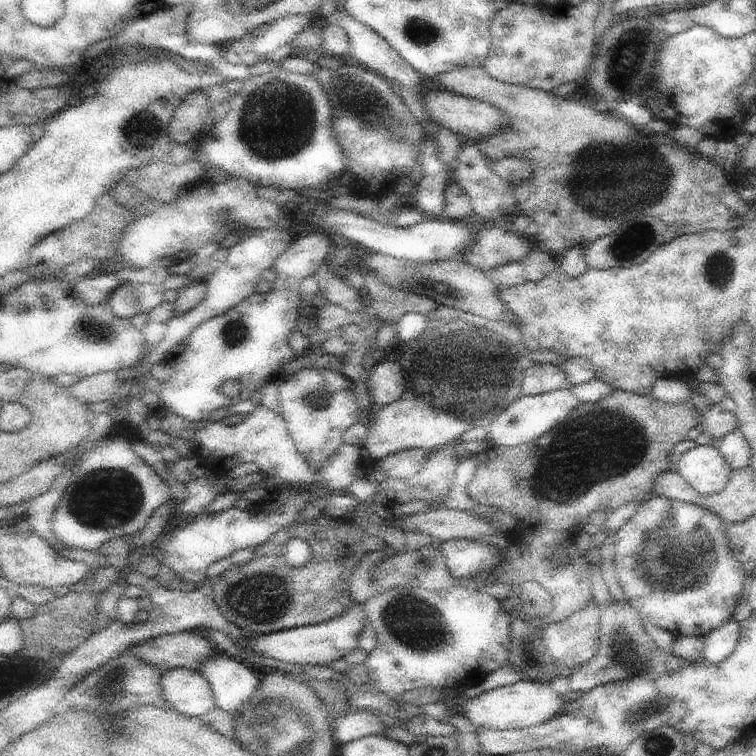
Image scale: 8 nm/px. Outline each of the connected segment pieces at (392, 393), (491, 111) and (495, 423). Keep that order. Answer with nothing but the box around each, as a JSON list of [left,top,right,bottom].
[[366,362,404,404],[422,90,508,143],[486,387,582,447]]

